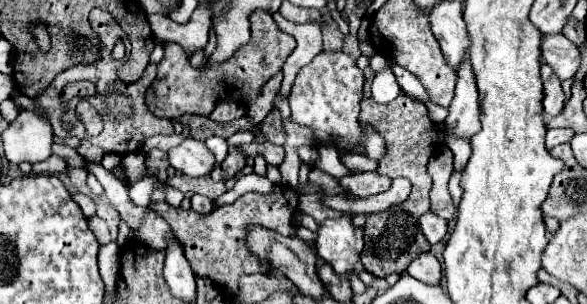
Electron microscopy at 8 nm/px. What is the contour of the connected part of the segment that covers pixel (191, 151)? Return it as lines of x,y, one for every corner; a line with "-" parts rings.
187,137
181,145
169,151
169,163
189,177
201,177
209,175
215,167
215,155
207,149
205,143

